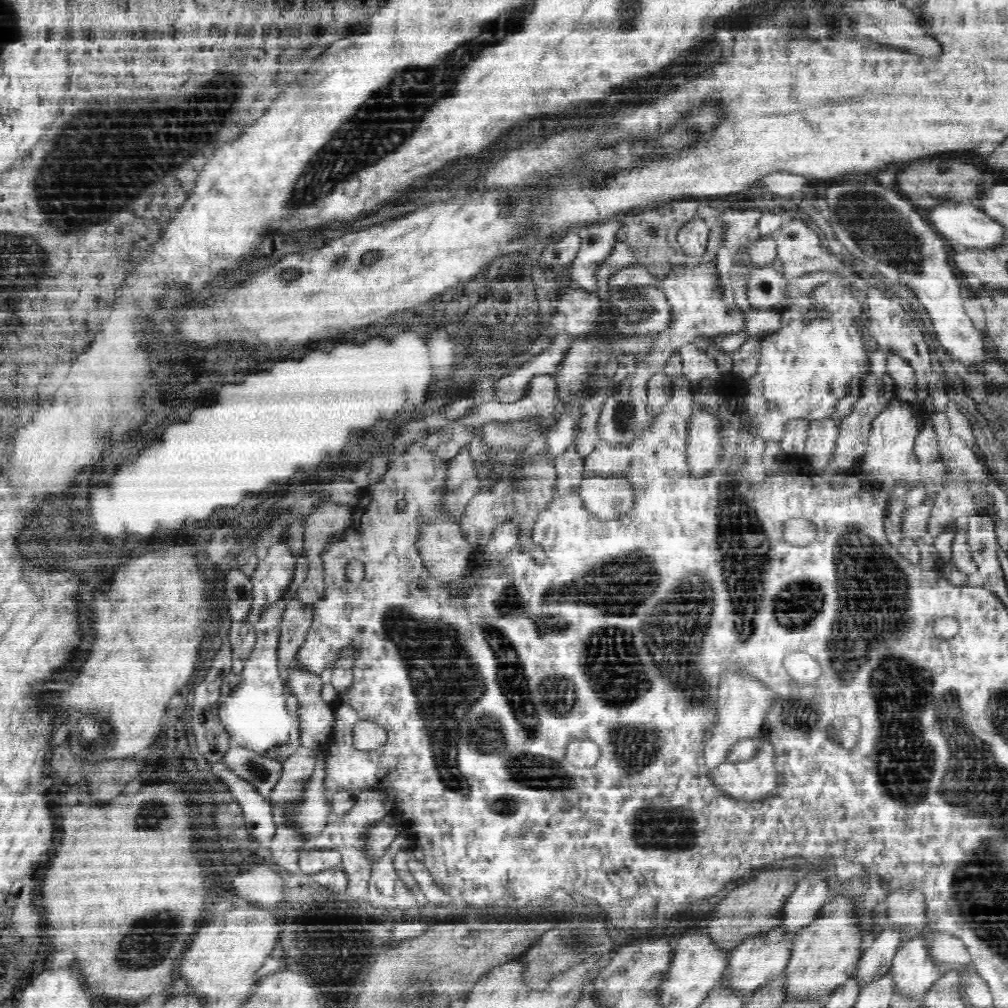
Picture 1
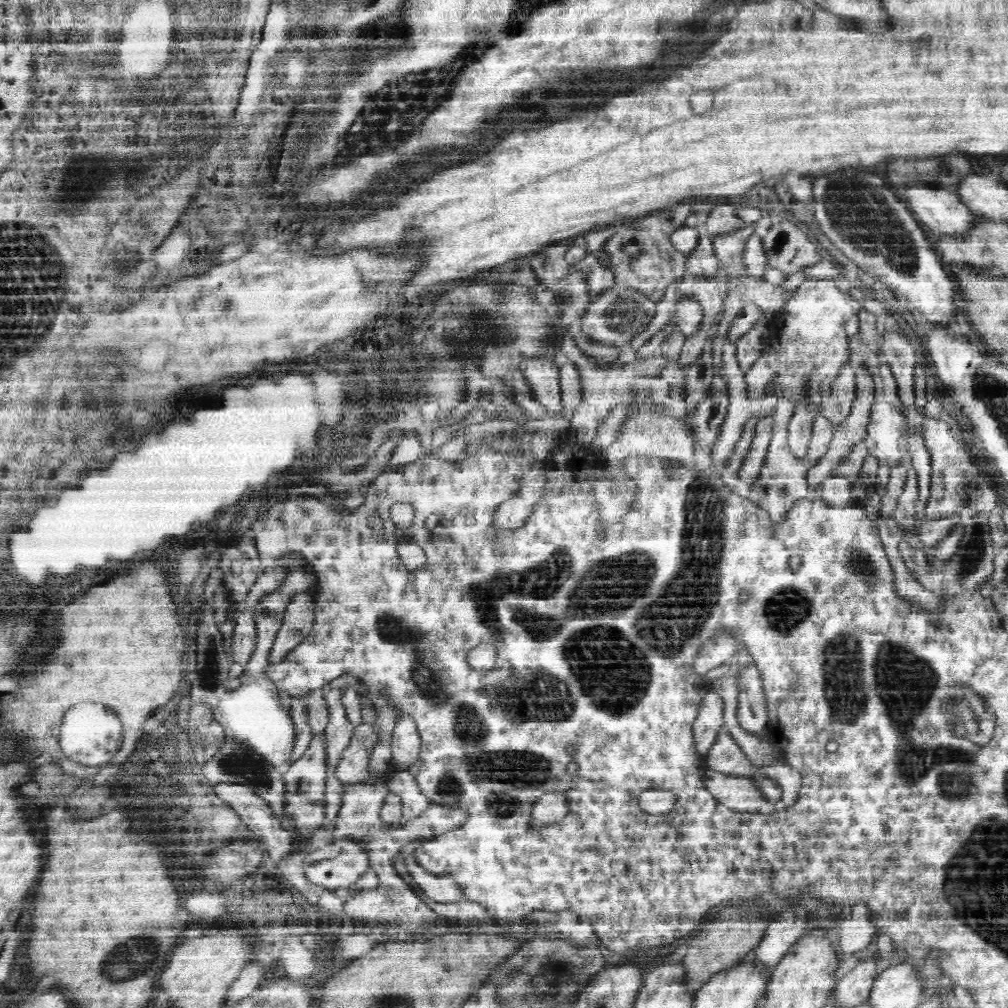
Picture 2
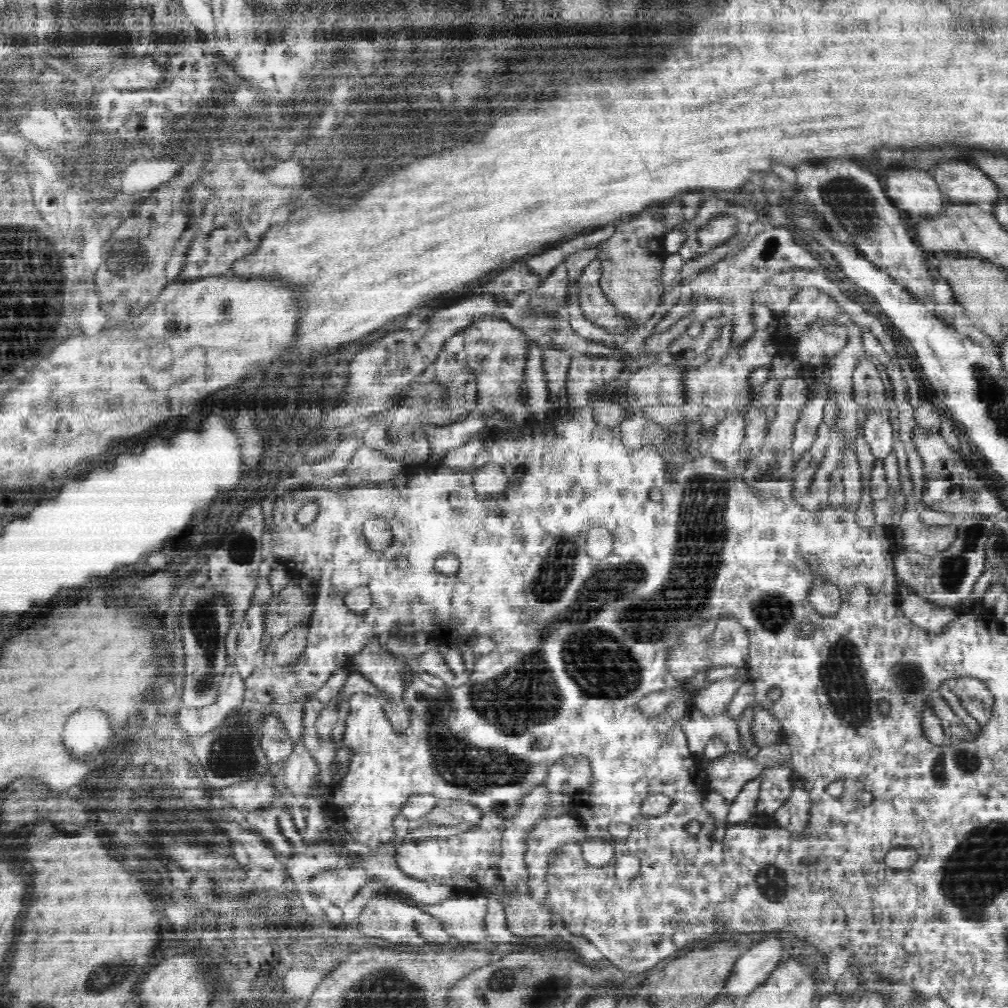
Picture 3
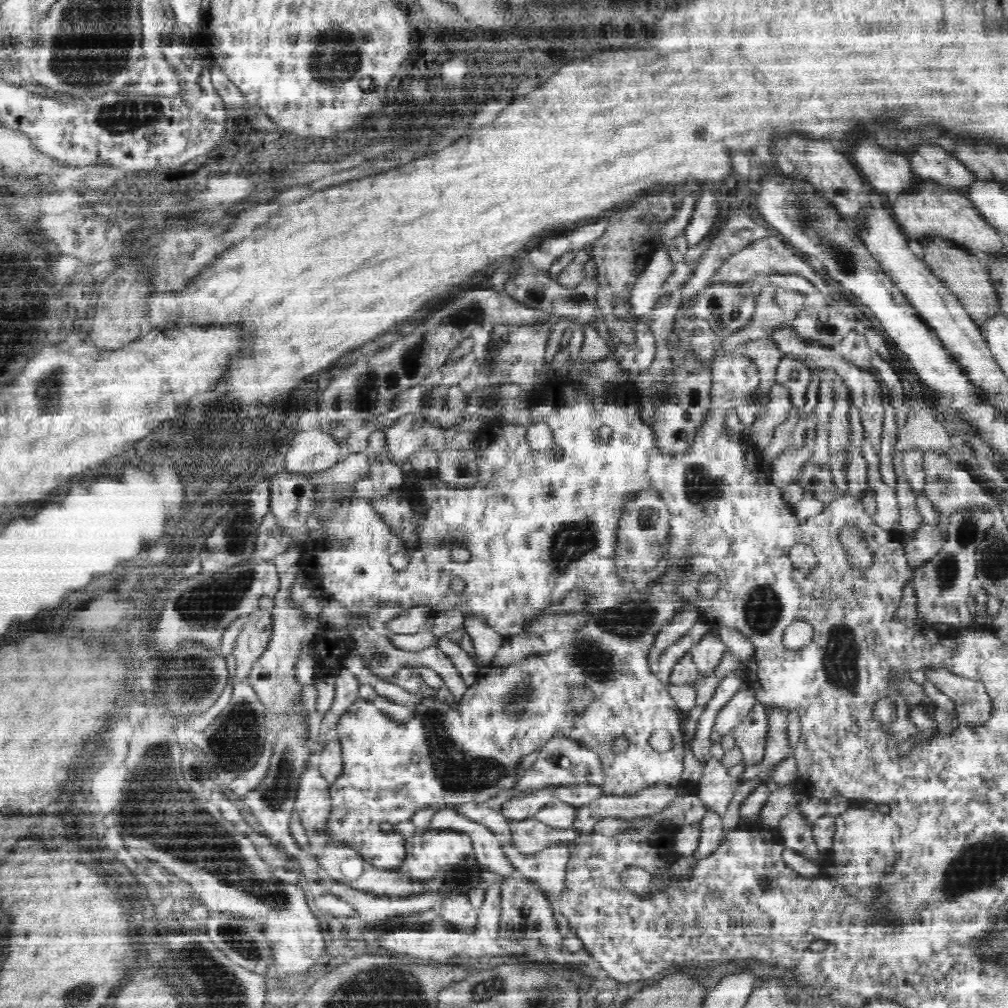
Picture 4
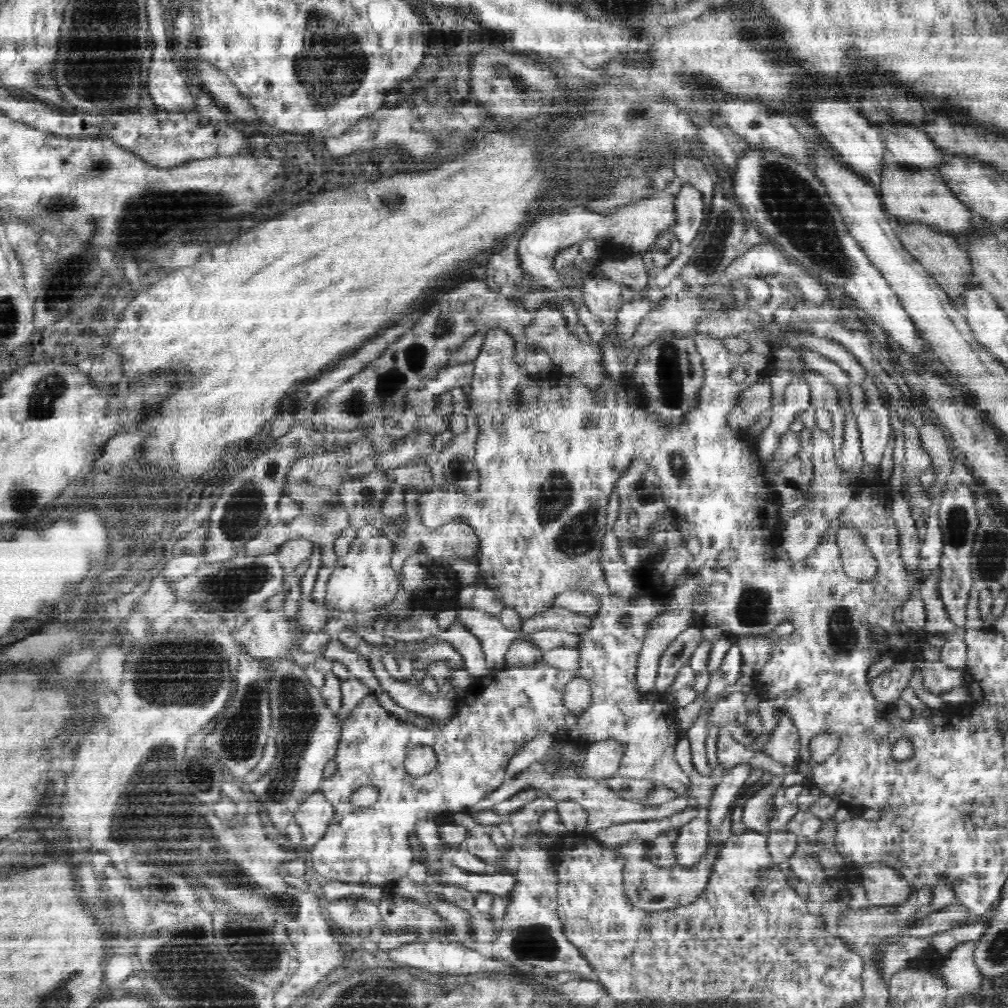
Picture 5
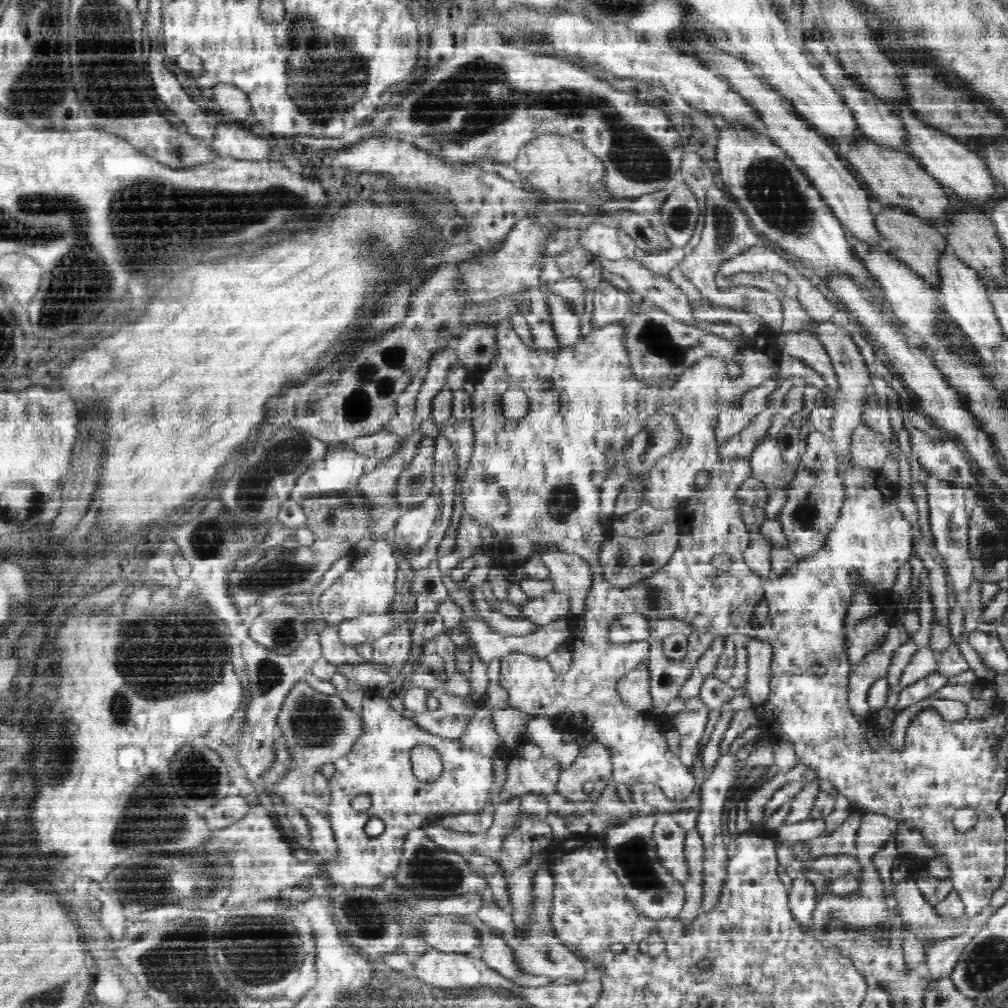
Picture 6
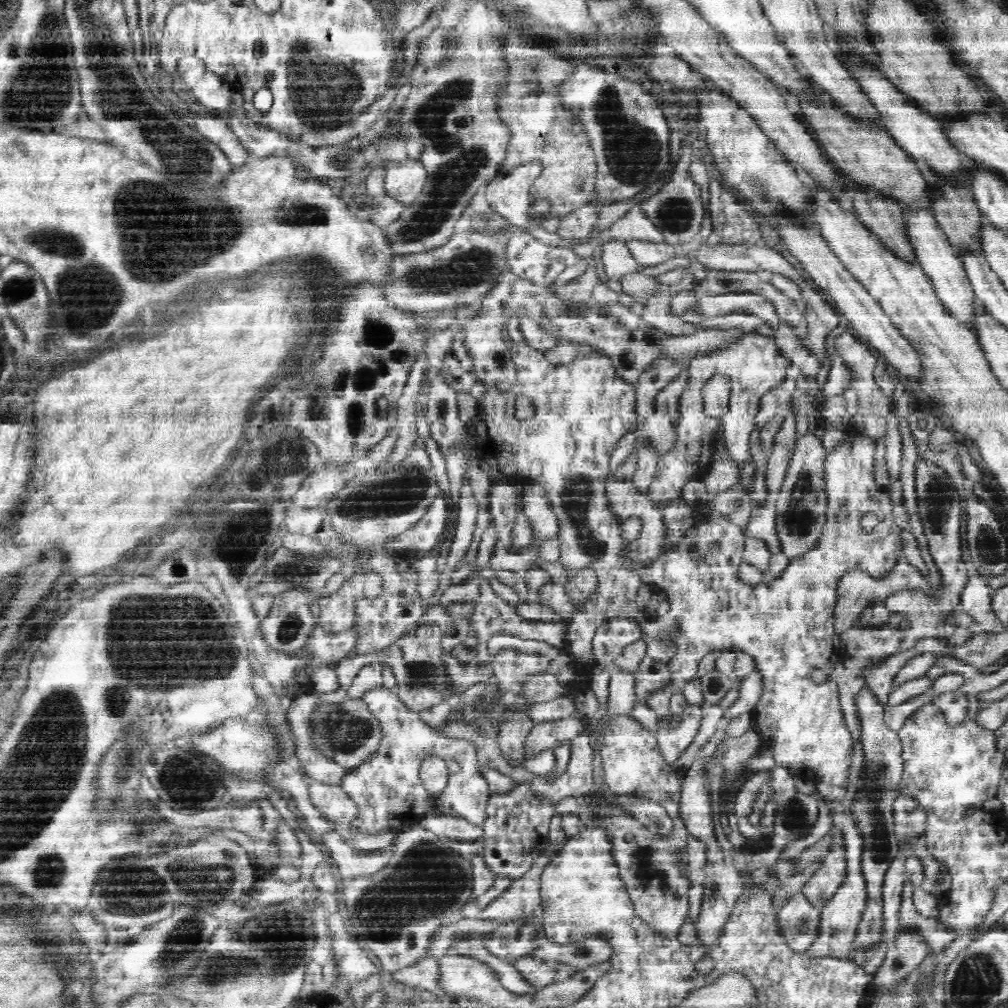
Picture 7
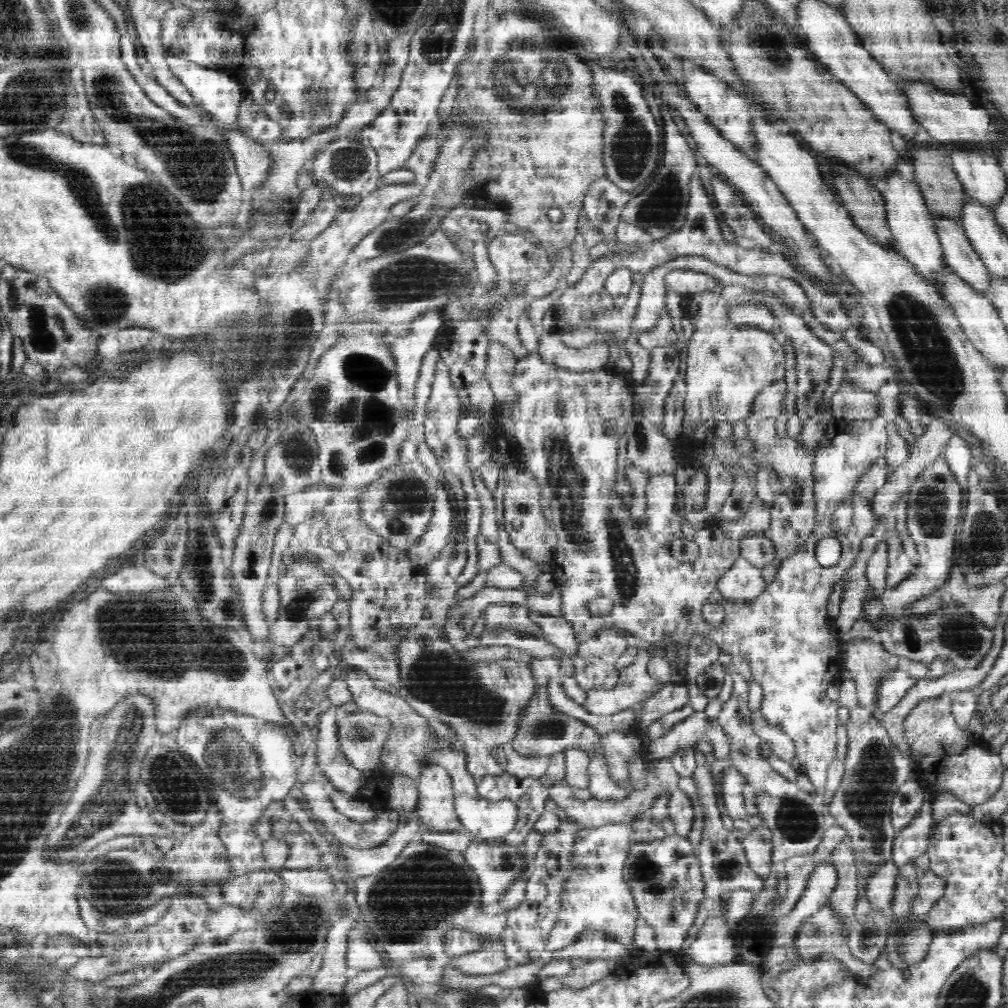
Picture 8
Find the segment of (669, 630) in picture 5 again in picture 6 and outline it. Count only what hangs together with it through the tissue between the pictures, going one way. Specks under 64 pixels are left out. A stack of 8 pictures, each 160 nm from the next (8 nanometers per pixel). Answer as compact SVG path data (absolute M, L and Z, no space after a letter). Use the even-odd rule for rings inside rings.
M645 656L640 664L634 668L624 680L620 682L620 695L626 703L638 710L648 709L653 711L652 696L650 695L650 668L649 656Z

